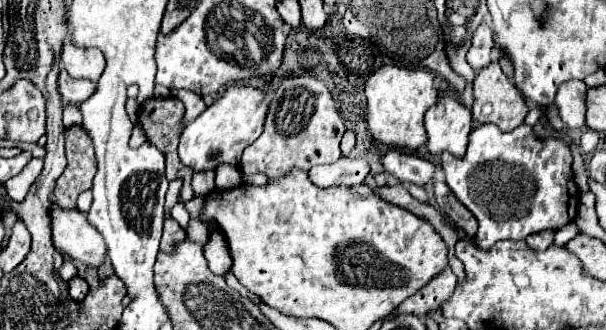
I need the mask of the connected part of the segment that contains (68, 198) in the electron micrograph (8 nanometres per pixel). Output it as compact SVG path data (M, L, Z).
M71 126L65 130L65 150L67 168L59 176L55 186L55 202L61 208L75 208L77 196L93 188L95 176L95 152L93 142L81 126Z

